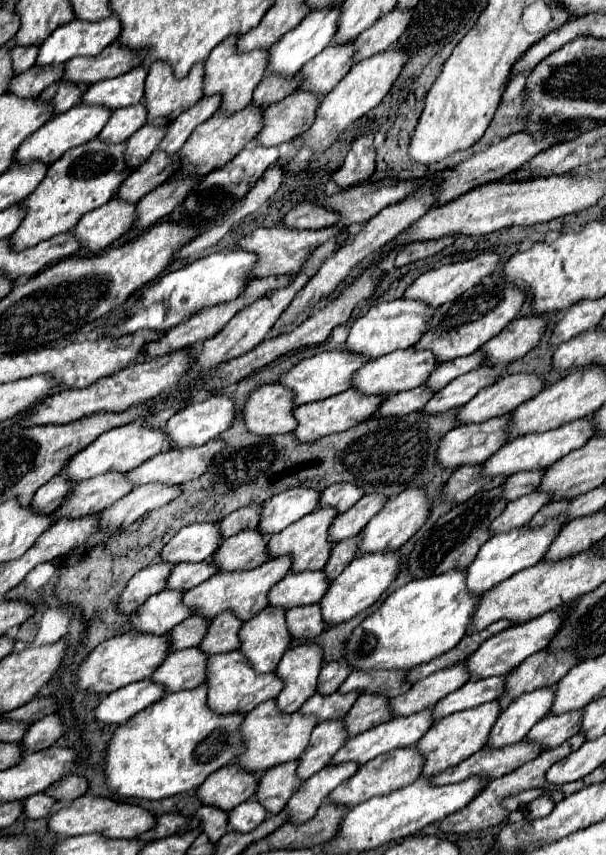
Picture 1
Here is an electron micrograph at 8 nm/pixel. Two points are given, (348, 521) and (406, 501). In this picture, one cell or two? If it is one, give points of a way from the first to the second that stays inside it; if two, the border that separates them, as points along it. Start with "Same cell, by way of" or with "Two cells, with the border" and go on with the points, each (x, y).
Two cells, with the border (359, 535), (361, 530), (369, 523), (369, 520), (374, 518), (375, 514), (383, 509), (388, 499)

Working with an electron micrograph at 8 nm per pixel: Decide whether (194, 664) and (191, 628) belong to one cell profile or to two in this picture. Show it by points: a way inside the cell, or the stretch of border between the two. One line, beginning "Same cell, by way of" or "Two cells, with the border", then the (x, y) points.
Two cells, with the border (168, 651), (198, 647)

